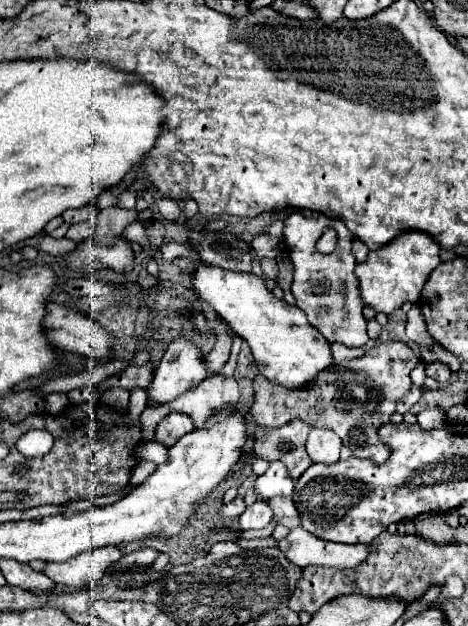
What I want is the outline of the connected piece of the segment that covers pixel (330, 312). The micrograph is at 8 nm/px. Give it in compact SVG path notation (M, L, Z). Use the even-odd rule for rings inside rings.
M298 210L286 218L284 242L288 242L290 258L294 262L294 282L292 294L296 306L302 308L308 316L308 322L318 328L326 340L338 340L344 346L358 348L368 342L366 320L362 316L364 304L360 302L360 284L354 274L356 258L350 252L354 234L344 226L344 222L332 220L314 210ZM332 226L338 232L338 248L332 254L320 254L316 250L316 240L322 236L322 230Z

